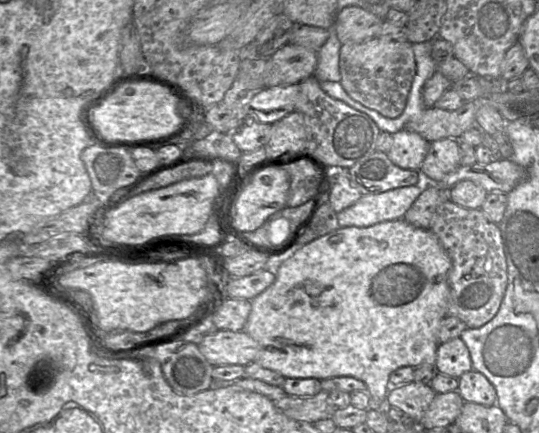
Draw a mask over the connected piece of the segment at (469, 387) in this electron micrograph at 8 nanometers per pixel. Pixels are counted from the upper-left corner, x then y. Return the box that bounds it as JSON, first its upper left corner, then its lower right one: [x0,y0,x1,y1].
[458,369,497,406]

